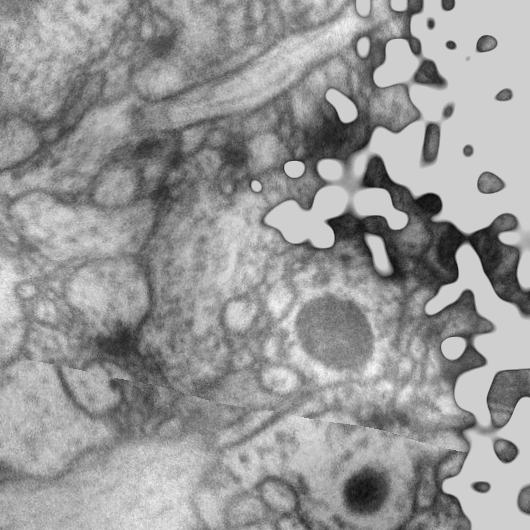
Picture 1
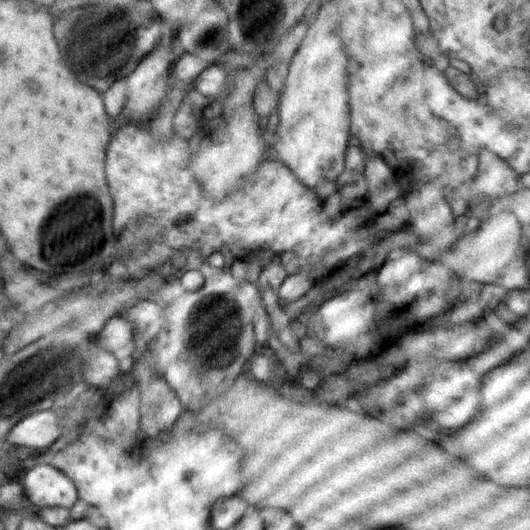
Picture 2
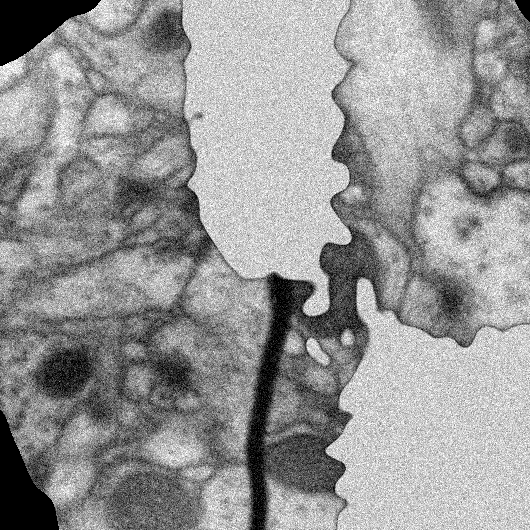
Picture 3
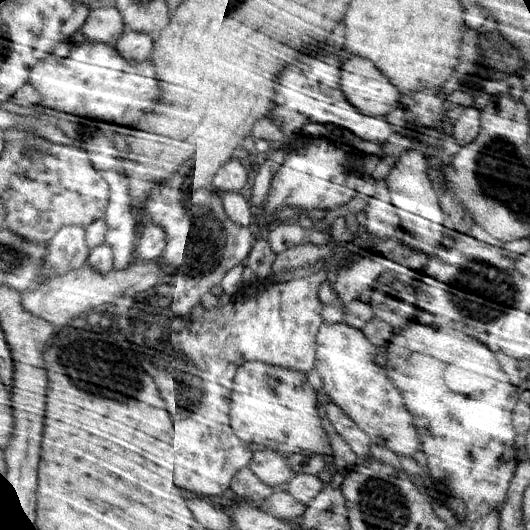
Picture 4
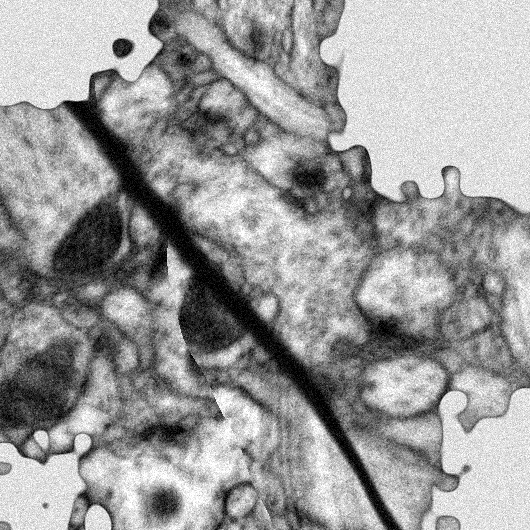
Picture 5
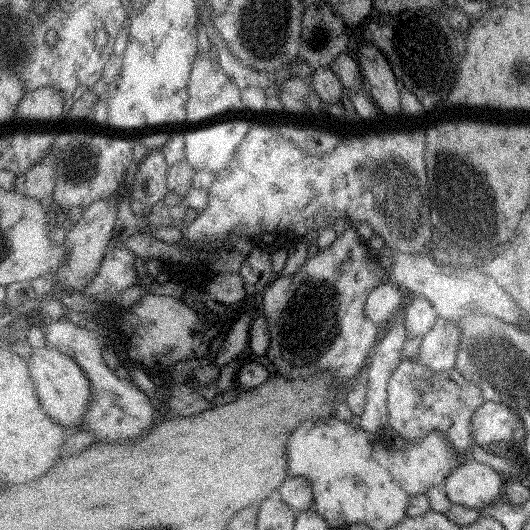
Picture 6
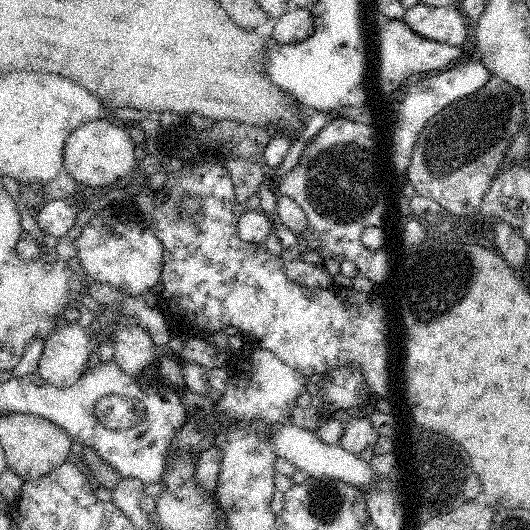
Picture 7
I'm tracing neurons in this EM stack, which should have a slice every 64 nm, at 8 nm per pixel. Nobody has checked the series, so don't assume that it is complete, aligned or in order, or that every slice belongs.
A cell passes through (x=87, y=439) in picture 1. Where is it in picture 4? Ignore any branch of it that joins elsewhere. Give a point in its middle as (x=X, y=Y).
(x=411, y=37)

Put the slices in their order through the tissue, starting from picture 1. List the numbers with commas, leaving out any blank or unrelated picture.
1, 5, 7, 3, 2, 6, 4

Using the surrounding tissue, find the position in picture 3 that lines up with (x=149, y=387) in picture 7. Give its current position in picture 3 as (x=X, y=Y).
(x=113, y=194)

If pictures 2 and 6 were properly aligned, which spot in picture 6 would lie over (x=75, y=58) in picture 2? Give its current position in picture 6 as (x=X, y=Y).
(x=448, y=74)

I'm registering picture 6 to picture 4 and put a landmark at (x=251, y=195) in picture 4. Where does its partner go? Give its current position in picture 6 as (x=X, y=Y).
(x=240, y=348)

